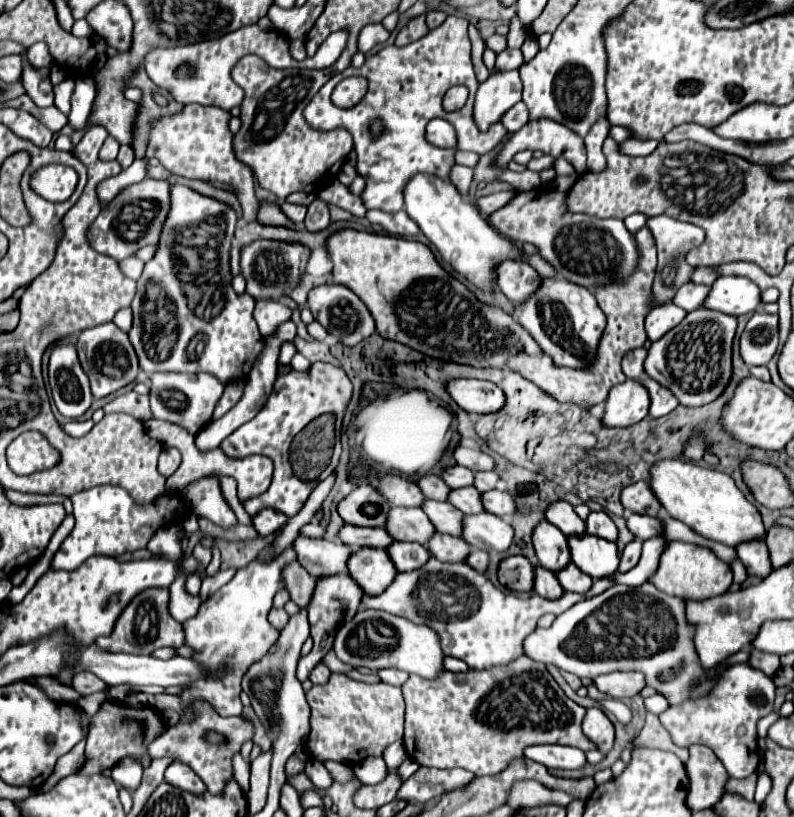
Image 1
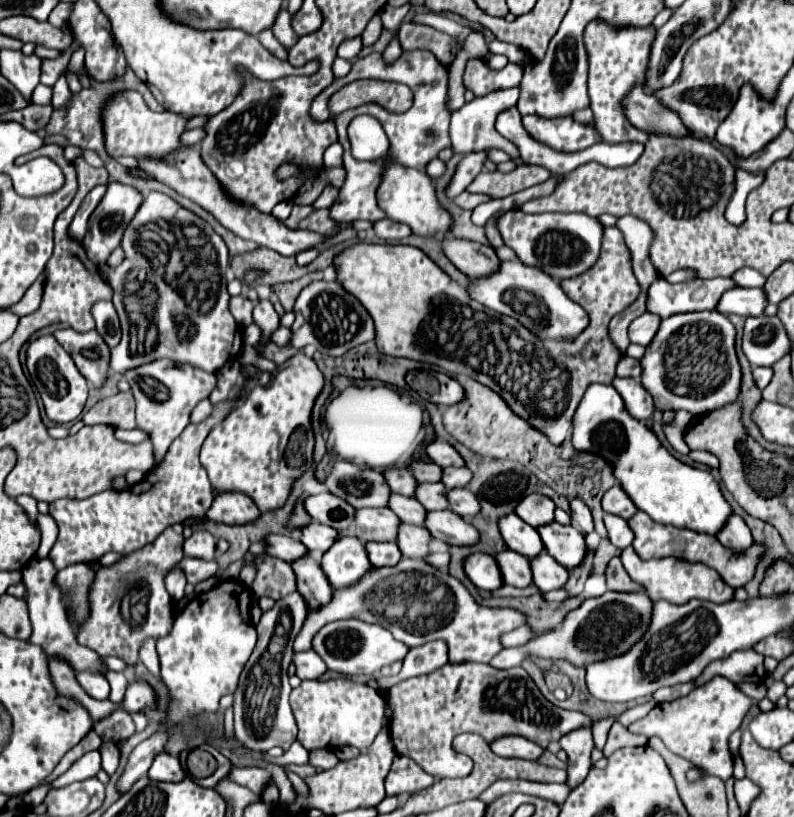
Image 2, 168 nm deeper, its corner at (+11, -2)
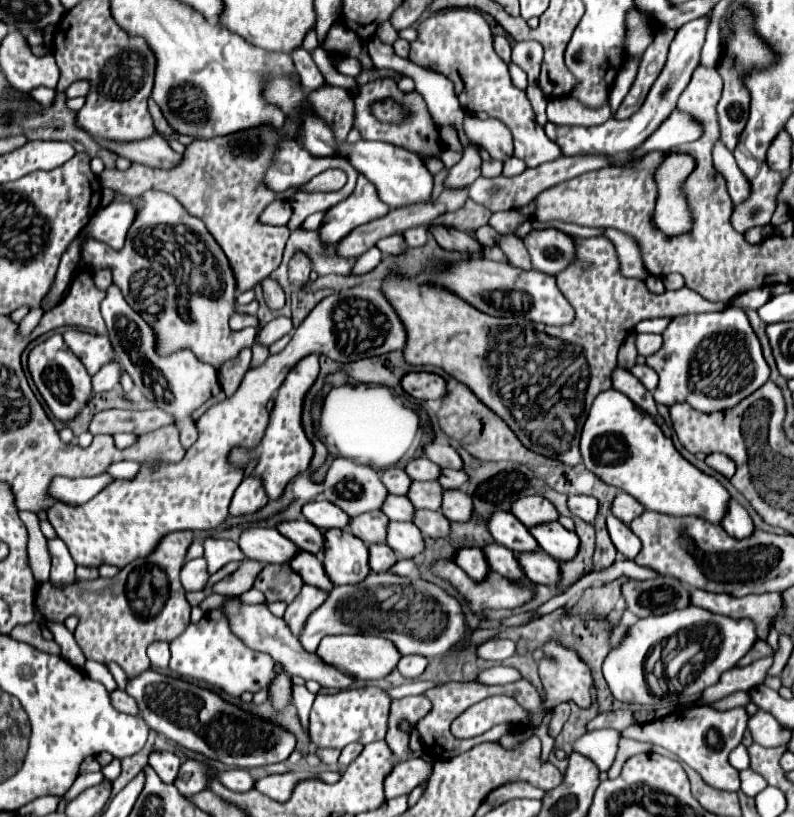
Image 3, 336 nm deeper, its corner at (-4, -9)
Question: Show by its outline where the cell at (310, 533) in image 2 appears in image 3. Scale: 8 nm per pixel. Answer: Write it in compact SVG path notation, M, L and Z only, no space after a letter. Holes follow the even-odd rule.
M293 520L293 522L279 524L277 530L283 536L287 536L293 544L297 544L299 550L305 550L305 552L315 554L317 558L323 558L325 534L315 524L311 524L307 520Z

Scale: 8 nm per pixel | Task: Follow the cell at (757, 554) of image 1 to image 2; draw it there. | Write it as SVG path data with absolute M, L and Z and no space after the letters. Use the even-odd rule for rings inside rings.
M732 513L732 517L726 521L724 529L720 529L716 537L722 545L732 549L748 549L752 545L752 535L748 525L736 513Z

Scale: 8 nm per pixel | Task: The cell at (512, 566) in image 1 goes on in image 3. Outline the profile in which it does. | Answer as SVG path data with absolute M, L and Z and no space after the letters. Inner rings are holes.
M463 548L463 552L459 552L459 556L455 556L455 562L475 582L485 582L491 572L491 566L481 548Z

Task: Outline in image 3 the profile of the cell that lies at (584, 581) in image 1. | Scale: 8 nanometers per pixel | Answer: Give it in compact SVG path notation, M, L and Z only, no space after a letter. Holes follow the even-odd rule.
M543 550L539 552L527 552L527 554L517 554L517 560L523 564L523 570L527 572L527 578L555 588L561 582L561 566L555 558L547 556Z

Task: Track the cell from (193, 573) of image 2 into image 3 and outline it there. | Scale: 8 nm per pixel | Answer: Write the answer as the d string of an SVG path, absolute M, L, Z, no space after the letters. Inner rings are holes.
M245 560L245 564L241 564L233 574L229 574L221 582L213 584L211 592L241 596L243 592L247 592L253 586L253 580L255 580L255 576L259 574L261 568L263 568L263 564L259 564L255 560Z

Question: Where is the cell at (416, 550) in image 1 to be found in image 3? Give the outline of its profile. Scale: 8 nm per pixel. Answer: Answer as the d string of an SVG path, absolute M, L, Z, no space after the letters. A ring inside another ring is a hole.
M387 544L369 546L369 566L375 572L387 572L397 564L395 552Z

